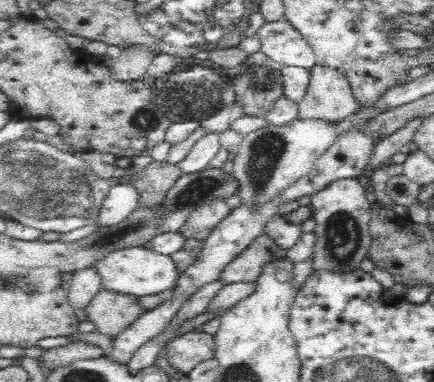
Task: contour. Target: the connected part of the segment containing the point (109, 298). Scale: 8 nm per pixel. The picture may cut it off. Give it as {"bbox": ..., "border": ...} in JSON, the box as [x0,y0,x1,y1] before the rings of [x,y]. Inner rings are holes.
{"bbox":[87,288,145,339],"border":[[[101,288],[87,308],[87,319],[96,324],[97,331],[113,339],[145,312],[138,296],[117,294]]]}

